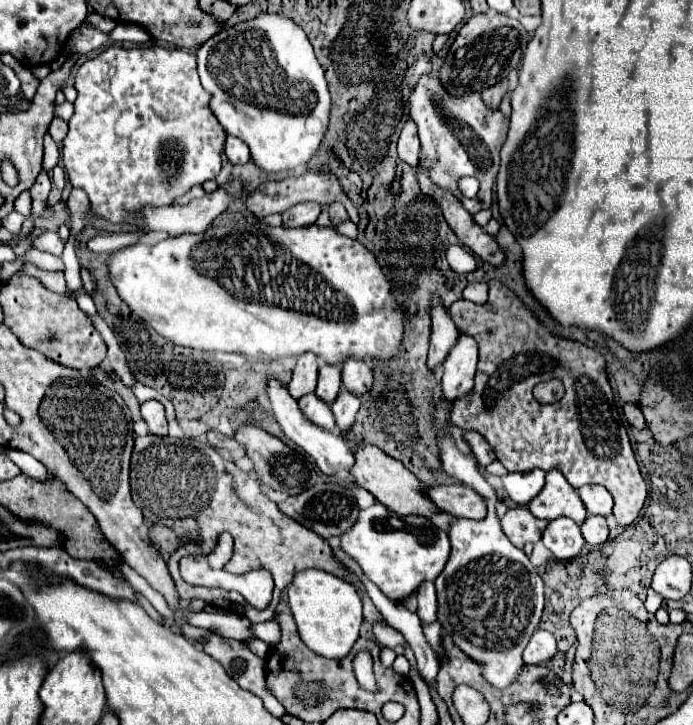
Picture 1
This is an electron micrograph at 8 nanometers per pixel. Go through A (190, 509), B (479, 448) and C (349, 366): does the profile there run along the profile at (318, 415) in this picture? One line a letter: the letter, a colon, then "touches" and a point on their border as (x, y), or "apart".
A: apart
B: apart
C: apart

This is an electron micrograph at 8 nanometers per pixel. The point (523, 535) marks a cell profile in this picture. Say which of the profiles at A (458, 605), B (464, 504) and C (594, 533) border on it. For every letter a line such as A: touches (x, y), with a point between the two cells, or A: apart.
A: touches (507, 536)
B: apart
C: apart

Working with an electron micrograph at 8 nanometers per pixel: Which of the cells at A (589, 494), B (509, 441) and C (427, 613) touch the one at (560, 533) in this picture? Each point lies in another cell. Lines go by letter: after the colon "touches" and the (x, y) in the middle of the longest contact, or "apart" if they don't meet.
A: apart
B: apart
C: apart

